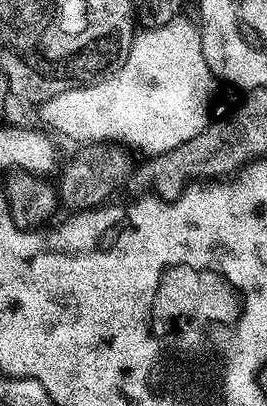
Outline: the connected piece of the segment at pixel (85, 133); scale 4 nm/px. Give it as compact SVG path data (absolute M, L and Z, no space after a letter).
M176 17L171 19L167 23L159 23L158 25L152 25L148 31L140 30L135 36L135 40L131 42L131 48L129 49L129 57L125 57L125 61L121 64L116 71L109 77L105 77L101 81L97 81L93 85L88 87L82 87L81 89L69 89L65 93L57 93L57 97L52 99L46 99L45 102L38 104L37 111L43 118L42 126L44 128L56 131L59 135L64 135L67 139L72 139L75 145L84 145L92 143L106 143L106 144L120 144L126 145L128 148L134 149L136 147L139 151L144 151L144 156L150 157L153 155L160 155L166 151L172 151L177 149L177 145L185 145L185 141L193 141L193 137L197 137L202 133L208 123L212 122L213 115L210 115L211 111L211 98L215 95L215 86L217 86L217 80L215 74L209 69L209 65L205 61L205 53L201 49L201 37L199 36L198 26L194 22L191 23L184 17Z

